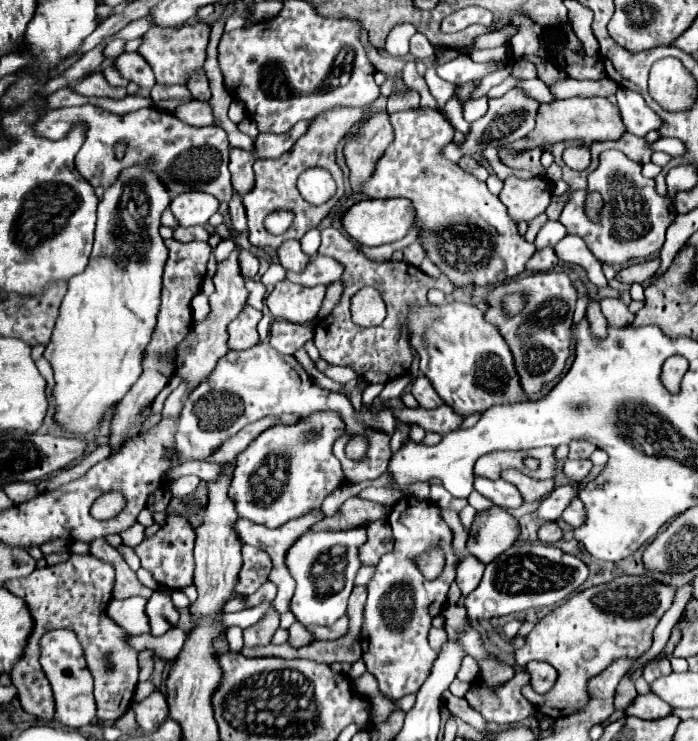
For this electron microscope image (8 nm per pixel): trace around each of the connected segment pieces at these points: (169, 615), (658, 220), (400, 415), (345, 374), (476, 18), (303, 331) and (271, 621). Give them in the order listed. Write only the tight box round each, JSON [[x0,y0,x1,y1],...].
[[146,590,178,636],[560,150,676,264],[388,398,464,436],[316,360,358,384],[440,8,492,34],[270,322,314,354],[244,608,280,646]]

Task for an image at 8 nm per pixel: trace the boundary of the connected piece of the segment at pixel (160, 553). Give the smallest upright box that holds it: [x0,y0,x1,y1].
[134,512,196,590]

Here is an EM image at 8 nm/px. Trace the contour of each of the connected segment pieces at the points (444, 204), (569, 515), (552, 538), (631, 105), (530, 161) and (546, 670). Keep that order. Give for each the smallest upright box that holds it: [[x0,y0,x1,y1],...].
[[362,108,536,288],[564,498,584,528],[538,522,562,544],[616,88,660,136],[498,148,544,176],[532,662,556,692]]

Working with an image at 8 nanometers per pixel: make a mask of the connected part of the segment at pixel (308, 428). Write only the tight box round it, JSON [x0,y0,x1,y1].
[228,410,344,528]

